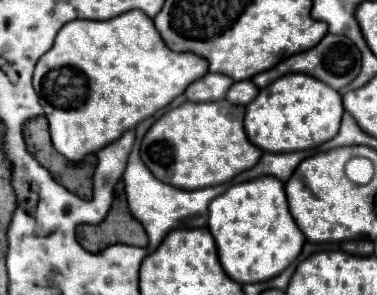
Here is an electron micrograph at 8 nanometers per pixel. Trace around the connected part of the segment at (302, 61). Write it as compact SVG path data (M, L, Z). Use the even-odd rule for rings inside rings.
M327 34L315 48L289 56L281 64L277 64L277 72L281 76L291 74L291 72L301 72L301 74L307 74L307 76L313 76L313 78L325 82L333 90L345 88L359 74L359 70L361 70L361 52L357 50L357 46L349 38L333 36L333 34Z

